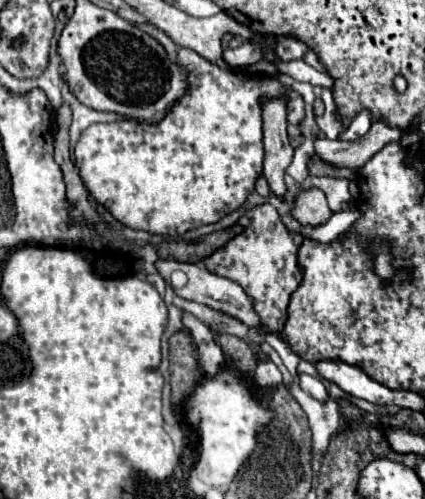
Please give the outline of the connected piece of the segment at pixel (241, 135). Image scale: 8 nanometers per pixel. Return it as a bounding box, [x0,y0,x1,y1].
[73,48,285,236]

